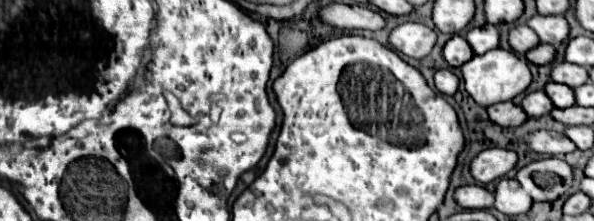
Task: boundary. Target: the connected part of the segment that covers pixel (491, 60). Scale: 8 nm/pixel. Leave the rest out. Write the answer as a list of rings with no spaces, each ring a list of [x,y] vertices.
[[[492,49],[484,55],[472,57],[468,63],[462,65],[462,77],[466,91],[482,107],[488,107],[498,101],[510,101],[516,95],[524,93],[526,87],[532,83],[532,75],[526,59],[520,59],[512,51],[504,51],[504,49]]]

